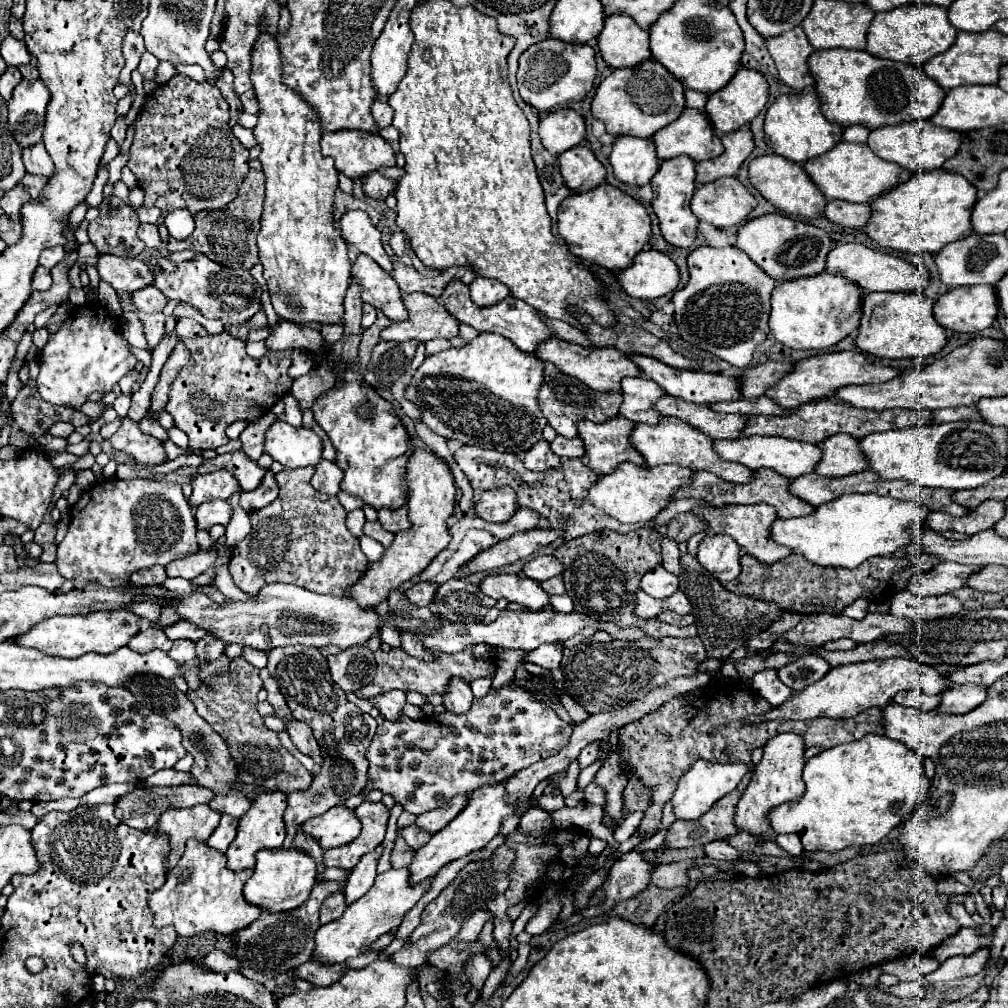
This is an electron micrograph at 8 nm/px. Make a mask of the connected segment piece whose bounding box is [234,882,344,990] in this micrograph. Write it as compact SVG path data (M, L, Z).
M326 882L326 884L316 884L310 892L310 898L290 910L290 912L278 912L278 914L270 914L270 912L262 912L258 916L258 920L254 920L248 928L234 932L234 940L238 944L238 960L242 962L242 974L248 976L250 980L256 980L260 984L264 984L268 990L274 988L274 976L278 972L288 972L290 968L296 968L304 962L308 962L312 958L312 950L314 950L314 934L320 928L318 922L318 910L320 904L324 902L324 898L336 890L342 890L344 884L340 882Z

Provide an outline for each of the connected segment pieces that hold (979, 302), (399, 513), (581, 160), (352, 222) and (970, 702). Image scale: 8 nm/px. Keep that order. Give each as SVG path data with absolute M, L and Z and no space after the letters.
M988 284L948 290L934 304L936 322L952 332L978 334L992 326L996 314L996 290Z
M404 506L404 508L398 508L398 510L390 510L390 508L382 508L380 512L378 512L378 520L380 520L380 524L386 528L386 530L390 530L390 532L400 532L400 530L410 530L412 528L412 524L410 524L410 520L408 520L408 508Z
M578 144L558 156L560 172L566 186L572 192L584 192L596 188L606 178L606 168L598 162L594 152L586 144Z
M362 210L344 212L340 216L340 220L336 222L336 228L340 230L342 238L348 244L356 246L362 254L368 254L386 272L392 272L392 260L384 252L384 246L382 246L382 240L380 240L382 234L372 224L372 220L366 212L362 212Z
M962 684L950 686L940 694L940 704L936 708L938 714L966 714L972 708L980 706L986 700L986 686L978 684Z

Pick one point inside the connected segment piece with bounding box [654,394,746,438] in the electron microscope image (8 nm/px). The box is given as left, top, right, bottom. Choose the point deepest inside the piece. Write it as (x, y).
(716, 425)

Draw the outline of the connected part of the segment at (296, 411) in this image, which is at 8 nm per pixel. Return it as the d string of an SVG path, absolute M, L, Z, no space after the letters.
M288 392L282 400L284 400L284 404L286 404L286 414L284 414L280 420L288 422L288 424L292 424L292 426L300 426L300 424L302 424L302 412L300 412L300 408L296 408L296 402L292 400L292 394Z

